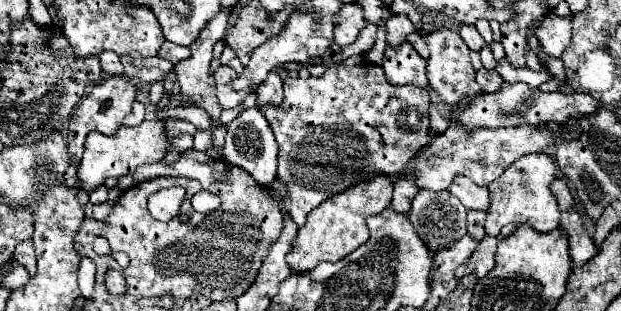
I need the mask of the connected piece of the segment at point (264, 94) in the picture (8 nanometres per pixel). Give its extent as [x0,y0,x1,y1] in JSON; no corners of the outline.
[257,70,283,106]

